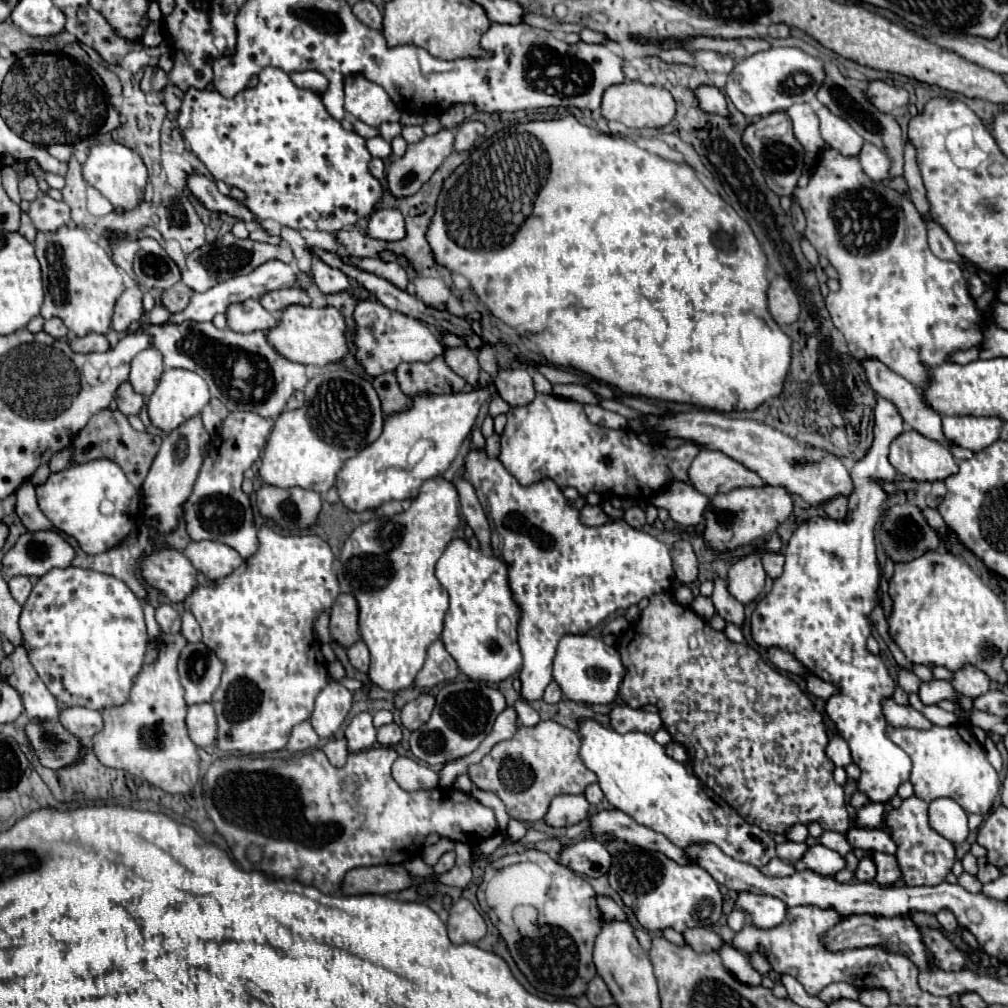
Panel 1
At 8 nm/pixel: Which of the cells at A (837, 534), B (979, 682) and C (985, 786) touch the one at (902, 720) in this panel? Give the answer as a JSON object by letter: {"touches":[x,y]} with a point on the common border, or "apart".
{"A":{"touches":[882,711]},"B":"apart","C":{"touches":[911,727]}}

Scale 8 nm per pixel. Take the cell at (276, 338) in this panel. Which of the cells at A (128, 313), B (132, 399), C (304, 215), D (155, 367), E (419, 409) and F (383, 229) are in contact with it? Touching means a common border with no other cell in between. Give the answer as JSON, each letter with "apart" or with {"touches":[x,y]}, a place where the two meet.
{"A":"apart","B":"apart","C":"apart","D":"apart","E":"apart","F":"apart"}

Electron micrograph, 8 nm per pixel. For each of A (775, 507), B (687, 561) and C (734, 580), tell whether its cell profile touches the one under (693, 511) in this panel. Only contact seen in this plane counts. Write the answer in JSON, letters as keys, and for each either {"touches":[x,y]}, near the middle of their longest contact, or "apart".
{"A":{"touches":[704,509]},"B":"apart","C":"apart"}

